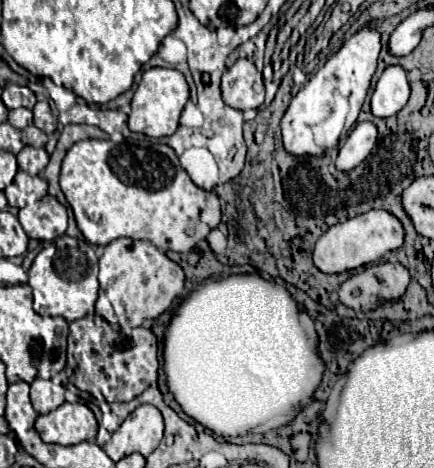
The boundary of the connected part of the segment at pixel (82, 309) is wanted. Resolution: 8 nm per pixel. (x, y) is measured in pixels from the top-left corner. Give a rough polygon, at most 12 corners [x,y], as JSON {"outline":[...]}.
{"outline":[[62,235],[28,275],[38,315],[94,313],[98,257]]}

